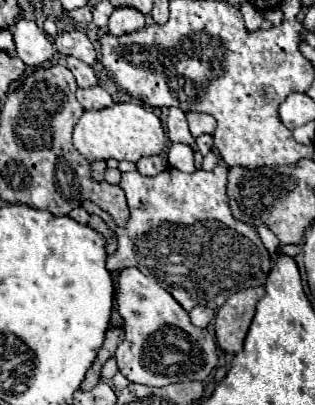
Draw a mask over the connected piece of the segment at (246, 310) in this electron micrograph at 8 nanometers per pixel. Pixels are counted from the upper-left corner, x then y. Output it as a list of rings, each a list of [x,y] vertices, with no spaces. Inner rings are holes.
[[[251,287],[231,295],[215,317],[215,337],[217,345],[227,353],[239,353],[247,329],[255,315],[255,305],[265,295],[263,287]]]

